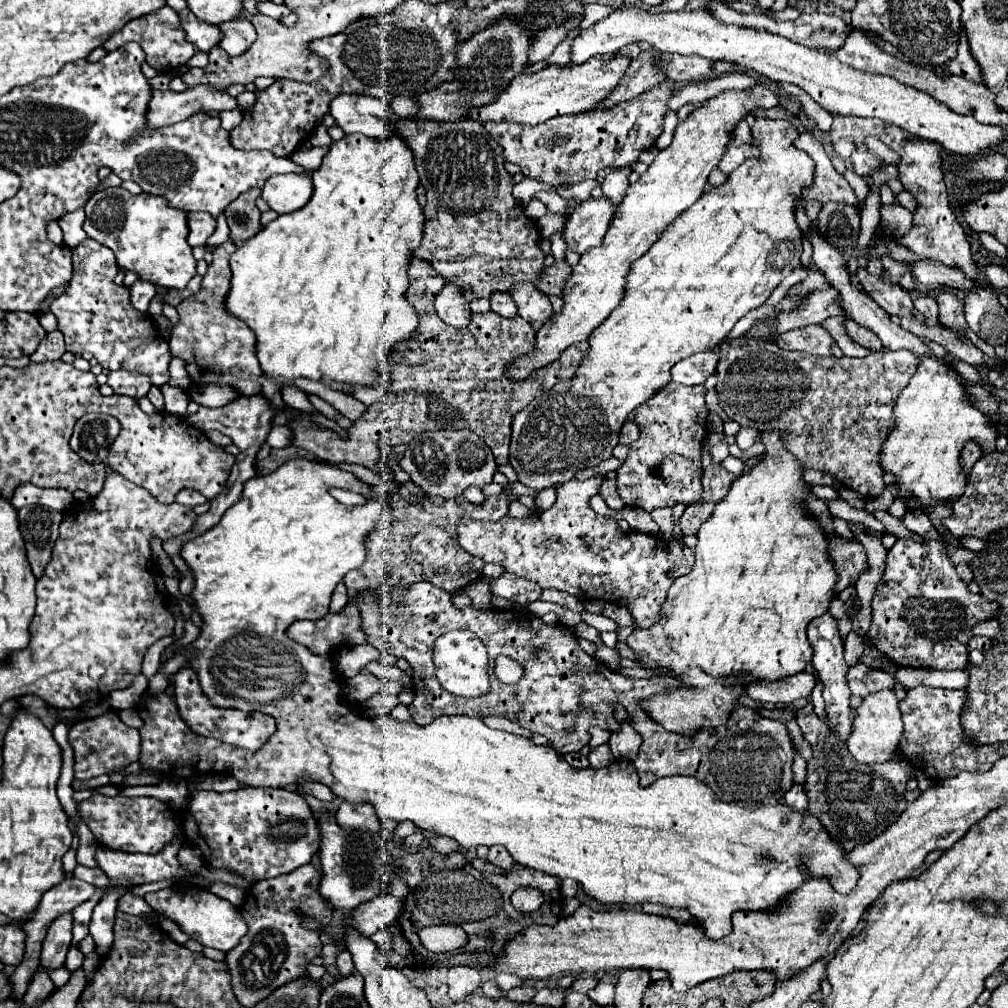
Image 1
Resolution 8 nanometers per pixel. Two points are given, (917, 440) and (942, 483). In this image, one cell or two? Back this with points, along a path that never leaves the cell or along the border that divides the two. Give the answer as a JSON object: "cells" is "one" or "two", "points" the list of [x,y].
{"cells":"one","points":[[943,478]]}

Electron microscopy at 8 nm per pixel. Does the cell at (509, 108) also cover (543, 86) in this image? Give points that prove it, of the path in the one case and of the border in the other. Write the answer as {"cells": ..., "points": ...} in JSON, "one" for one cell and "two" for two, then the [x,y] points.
{"cells":"one","points":[[526,94]]}

